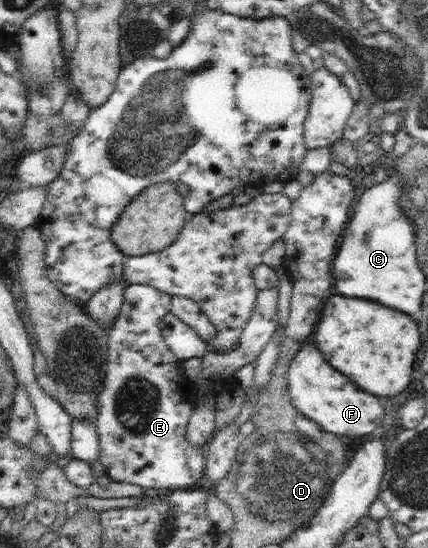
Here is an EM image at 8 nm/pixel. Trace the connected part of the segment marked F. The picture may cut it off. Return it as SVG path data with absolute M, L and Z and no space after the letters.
M306 344L302 346L295 358L291 361L289 372L287 374L288 390L294 403L294 406L298 408L304 416L308 416L310 420L314 420L322 430L326 432L332 432L332 435L342 436L364 436L368 434L370 436L377 432L372 432L376 426L382 424L382 418L384 418L384 406L380 404L380 400L370 394L370 392L364 392L362 388L358 388L352 380L348 380L344 374L340 374L338 370L334 370L320 354L320 350L314 346L314 344Z

